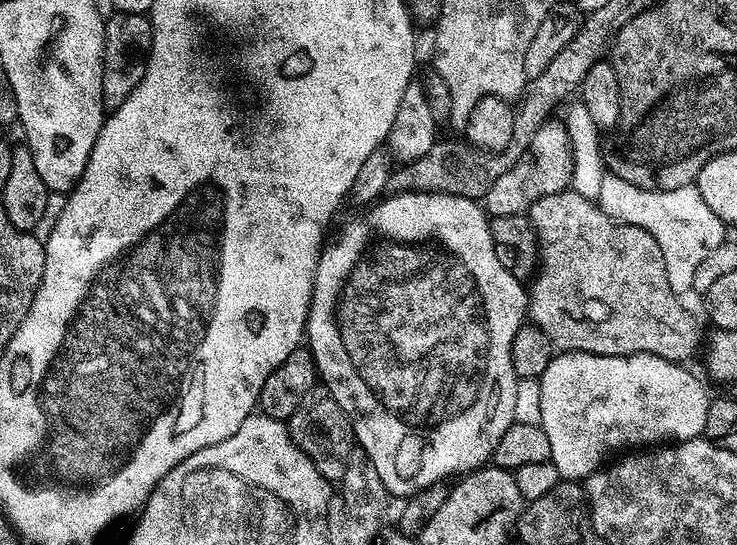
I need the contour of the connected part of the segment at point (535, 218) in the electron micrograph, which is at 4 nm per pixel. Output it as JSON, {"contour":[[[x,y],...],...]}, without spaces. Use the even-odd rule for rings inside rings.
{"contour":[[[565,190],[563,192],[555,192],[554,194],[546,194],[546,198],[538,198],[532,204],[530,209],[530,219],[534,230],[536,231],[536,241],[540,244],[540,258],[546,258],[546,272],[544,272],[544,278],[542,282],[538,284],[538,288],[530,288],[527,293],[528,297],[528,311],[527,315],[530,317],[531,323],[537,324],[549,338],[552,339],[553,345],[557,349],[566,352],[594,352],[599,356],[632,356],[635,352],[648,352],[651,356],[661,356],[667,360],[674,360],[677,362],[688,362],[688,359],[696,352],[696,347],[701,347],[702,344],[702,332],[696,329],[696,320],[690,313],[684,309],[684,304],[681,297],[674,290],[670,290],[670,282],[666,278],[666,262],[662,258],[662,246],[658,246],[658,242],[654,242],[654,238],[646,231],[642,230],[638,226],[633,224],[623,224],[621,220],[615,220],[613,216],[608,216],[600,208],[599,203],[587,200],[585,197],[579,195],[579,193],[573,190]],[[584,242],[650,242],[650,282],[648,282],[648,264],[646,264],[646,270],[642,264],[638,264],[638,274],[636,274],[636,282],[630,282],[628,278],[628,284],[624,286],[624,290],[628,290],[628,296],[626,298],[618,298],[618,300],[566,300],[564,294],[566,294],[566,280],[570,282],[570,266],[576,264],[578,260],[582,260],[582,252],[584,252]]]}

